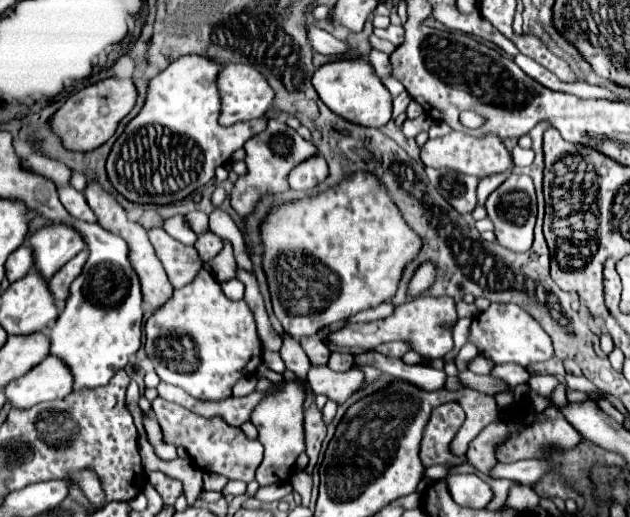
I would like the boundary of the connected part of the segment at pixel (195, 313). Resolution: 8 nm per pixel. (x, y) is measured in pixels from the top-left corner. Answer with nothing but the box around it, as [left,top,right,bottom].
[145,270,261,402]

